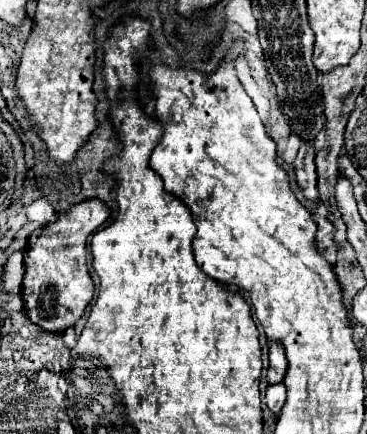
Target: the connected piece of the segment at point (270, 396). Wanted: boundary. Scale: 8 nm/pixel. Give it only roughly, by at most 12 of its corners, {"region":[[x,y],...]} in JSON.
{"region":[[268,385],[266,403],[280,415],[286,403],[286,385]]}

